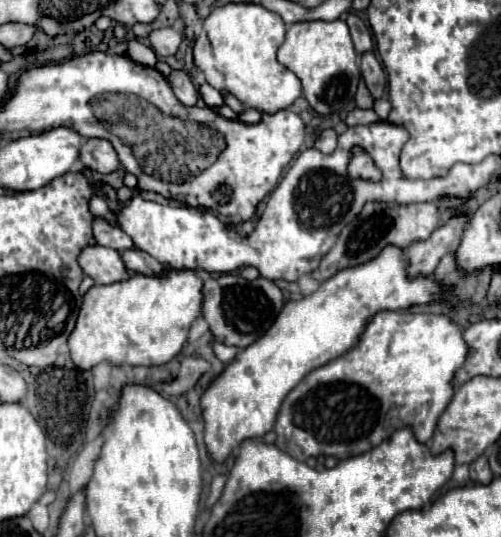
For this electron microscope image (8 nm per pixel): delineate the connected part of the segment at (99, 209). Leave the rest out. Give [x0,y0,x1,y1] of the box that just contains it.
[89,194,115,224]

